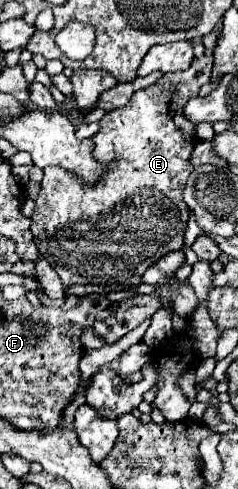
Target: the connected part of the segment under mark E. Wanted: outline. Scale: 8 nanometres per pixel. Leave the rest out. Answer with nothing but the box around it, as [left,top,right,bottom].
[32,31,220,287]

